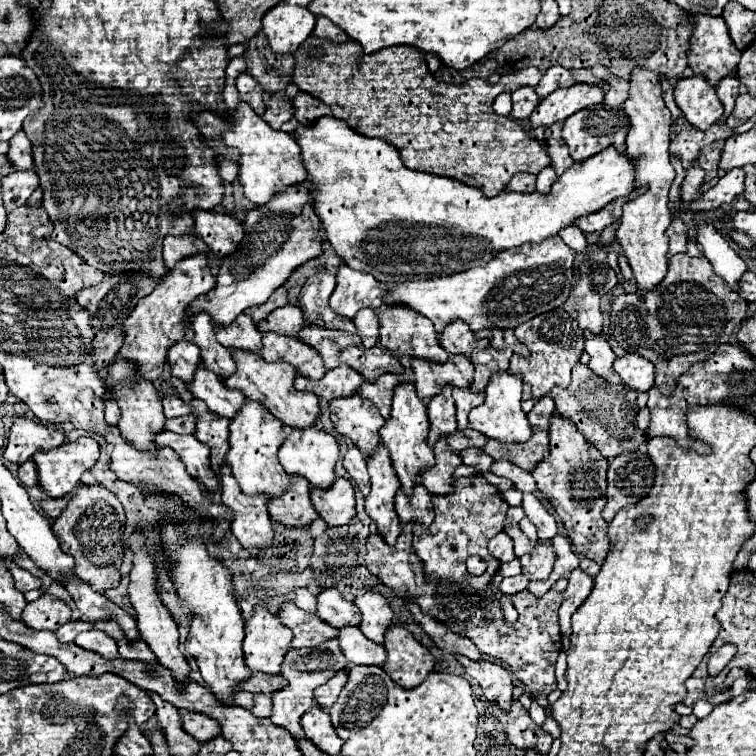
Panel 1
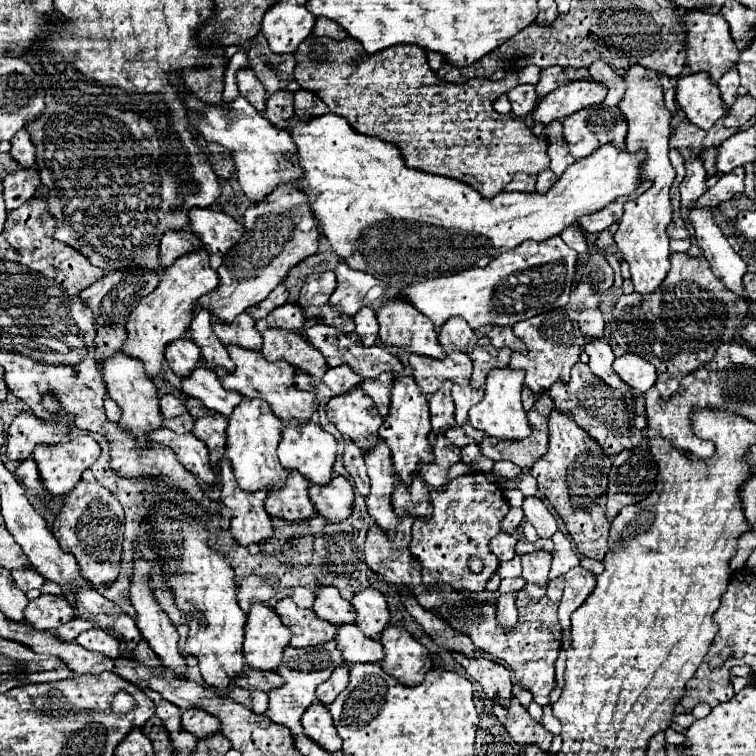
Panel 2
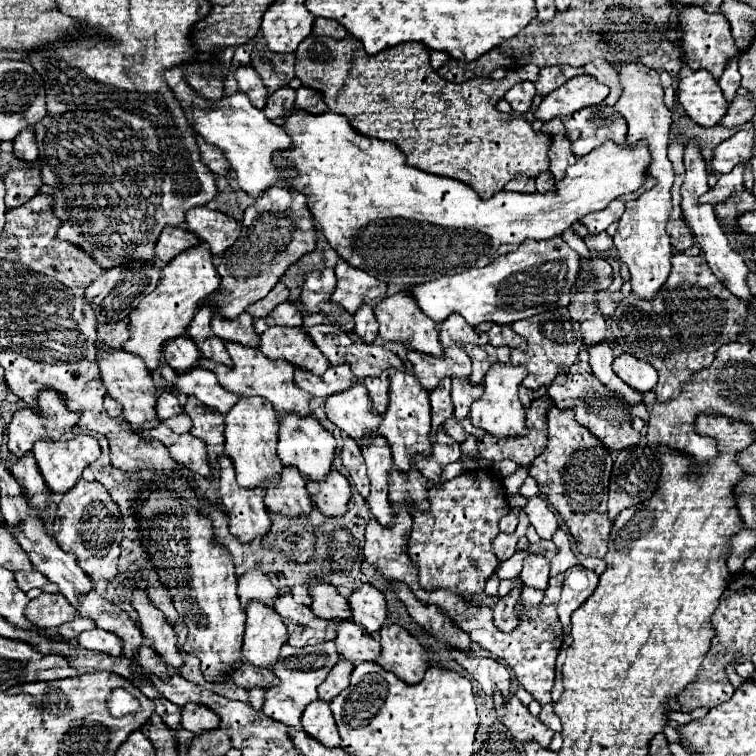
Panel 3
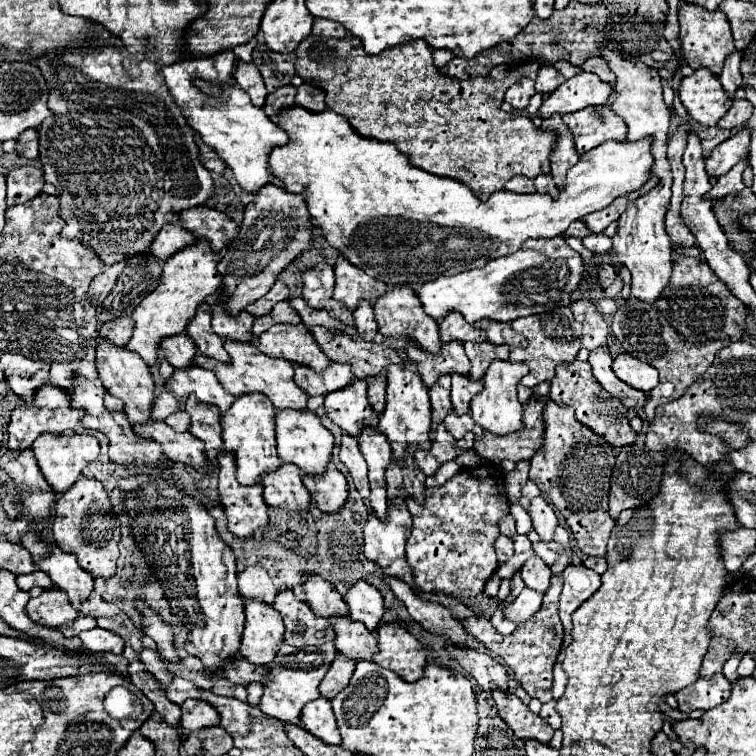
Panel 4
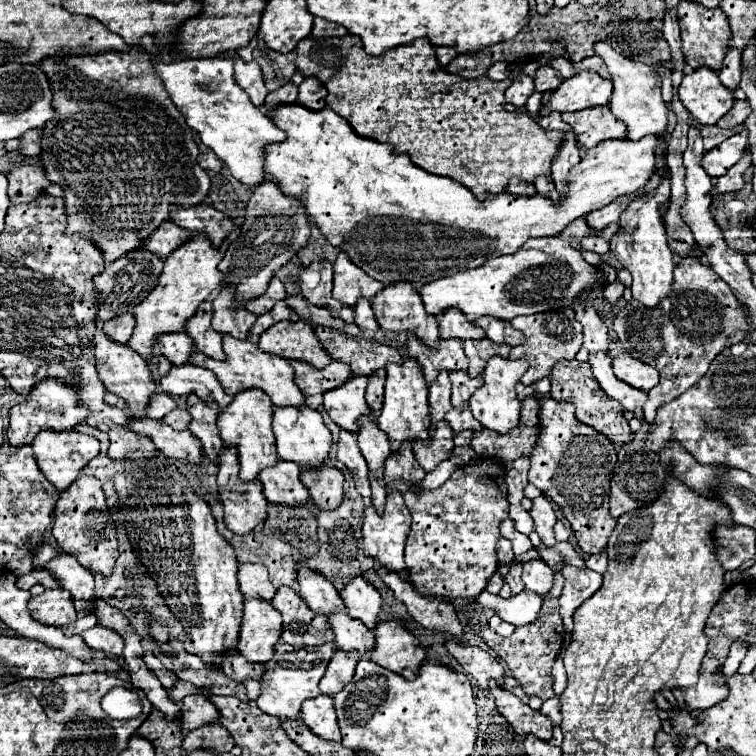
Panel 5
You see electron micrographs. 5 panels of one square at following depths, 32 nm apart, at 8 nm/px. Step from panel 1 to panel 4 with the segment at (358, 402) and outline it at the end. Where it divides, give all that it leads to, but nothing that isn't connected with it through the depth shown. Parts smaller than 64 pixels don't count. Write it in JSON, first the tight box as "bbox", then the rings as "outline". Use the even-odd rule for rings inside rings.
{"bbox":[324,380,378,436],"outline":[[[354,380],[348,388],[330,392],[324,398],[324,408],[328,418],[352,436],[358,436],[368,424],[378,424],[378,416],[366,400],[366,380]]]}

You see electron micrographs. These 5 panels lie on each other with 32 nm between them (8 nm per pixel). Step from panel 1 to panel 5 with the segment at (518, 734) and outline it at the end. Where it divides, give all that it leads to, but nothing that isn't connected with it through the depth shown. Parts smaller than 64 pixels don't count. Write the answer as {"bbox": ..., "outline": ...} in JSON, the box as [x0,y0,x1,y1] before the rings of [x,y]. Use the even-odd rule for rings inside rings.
{"bbox":[490,684,552,740],"outline":[[[492,684],[490,692],[496,700],[498,712],[514,726],[518,734],[536,734],[542,740],[552,738],[552,722],[548,716],[540,714],[538,710],[532,710],[528,704],[524,704],[520,698],[516,698],[512,692],[504,690],[498,684]]]}

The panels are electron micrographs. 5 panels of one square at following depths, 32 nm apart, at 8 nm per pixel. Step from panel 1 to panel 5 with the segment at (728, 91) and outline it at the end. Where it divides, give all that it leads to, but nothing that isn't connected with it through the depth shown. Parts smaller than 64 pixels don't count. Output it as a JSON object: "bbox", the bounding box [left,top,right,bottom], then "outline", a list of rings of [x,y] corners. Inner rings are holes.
{"bbox":[720,48,742,88],"outline":[[[728,48],[726,52],[726,58],[724,58],[724,66],[720,70],[720,80],[724,84],[728,84],[728,88],[738,88],[738,82],[740,82],[740,56],[742,56],[742,50],[738,48]]]}

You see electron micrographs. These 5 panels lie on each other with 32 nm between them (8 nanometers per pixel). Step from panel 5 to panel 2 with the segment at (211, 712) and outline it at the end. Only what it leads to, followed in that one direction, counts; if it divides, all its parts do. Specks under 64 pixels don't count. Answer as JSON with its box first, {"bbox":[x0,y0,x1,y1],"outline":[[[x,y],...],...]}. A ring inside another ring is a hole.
{"bbox":[182,706,220,738],"outline":[[[196,706],[182,710],[182,728],[192,732],[196,738],[204,738],[220,730],[220,720],[210,712],[202,712]]]}

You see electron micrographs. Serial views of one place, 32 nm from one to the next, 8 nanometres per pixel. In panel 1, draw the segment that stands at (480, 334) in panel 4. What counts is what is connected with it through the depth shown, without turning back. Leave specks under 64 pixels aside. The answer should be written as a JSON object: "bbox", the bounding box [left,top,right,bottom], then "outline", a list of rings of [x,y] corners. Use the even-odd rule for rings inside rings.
{"bbox":[440,320,488,356],"outline":[[[454,320],[452,324],[448,324],[448,328],[444,328],[444,332],[440,334],[440,344],[446,352],[452,354],[466,354],[470,356],[474,348],[486,348],[488,346],[488,338],[478,340],[474,336],[474,332],[468,328],[468,324],[464,324],[462,320]]]}

